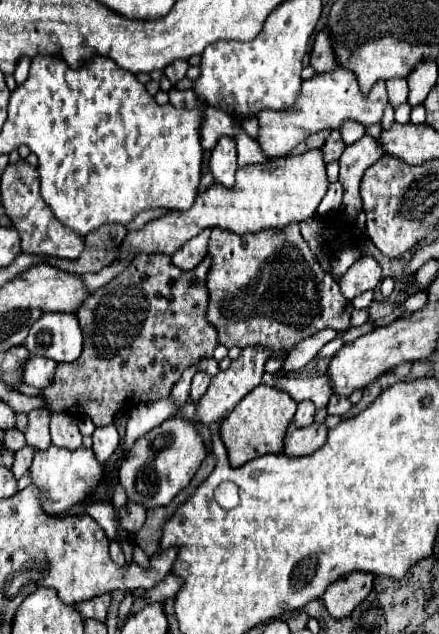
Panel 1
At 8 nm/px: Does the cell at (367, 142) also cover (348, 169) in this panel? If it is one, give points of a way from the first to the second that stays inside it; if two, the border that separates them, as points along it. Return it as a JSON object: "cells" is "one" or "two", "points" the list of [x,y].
{"cells":"one","points":[[358,166]]}

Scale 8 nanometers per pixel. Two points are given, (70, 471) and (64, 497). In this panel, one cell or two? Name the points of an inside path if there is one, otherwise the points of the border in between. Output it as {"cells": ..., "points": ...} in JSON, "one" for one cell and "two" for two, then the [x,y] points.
{"cells":"one","points":[[66,496]]}

